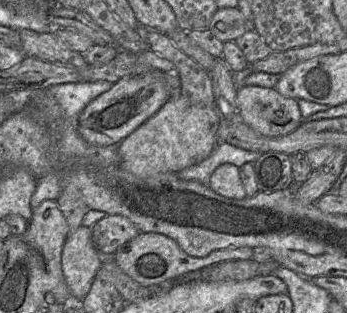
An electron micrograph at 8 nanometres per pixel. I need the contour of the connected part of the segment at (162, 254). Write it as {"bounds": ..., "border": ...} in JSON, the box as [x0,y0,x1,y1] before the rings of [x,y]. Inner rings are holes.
{"bounds":[111,233,252,287],"border":[[[139,233],[122,245],[111,259],[133,280],[145,287],[153,287],[184,278],[194,272],[228,261],[252,259],[250,247],[221,249],[206,257],[192,257],[185,253],[176,241],[158,233]]]}

